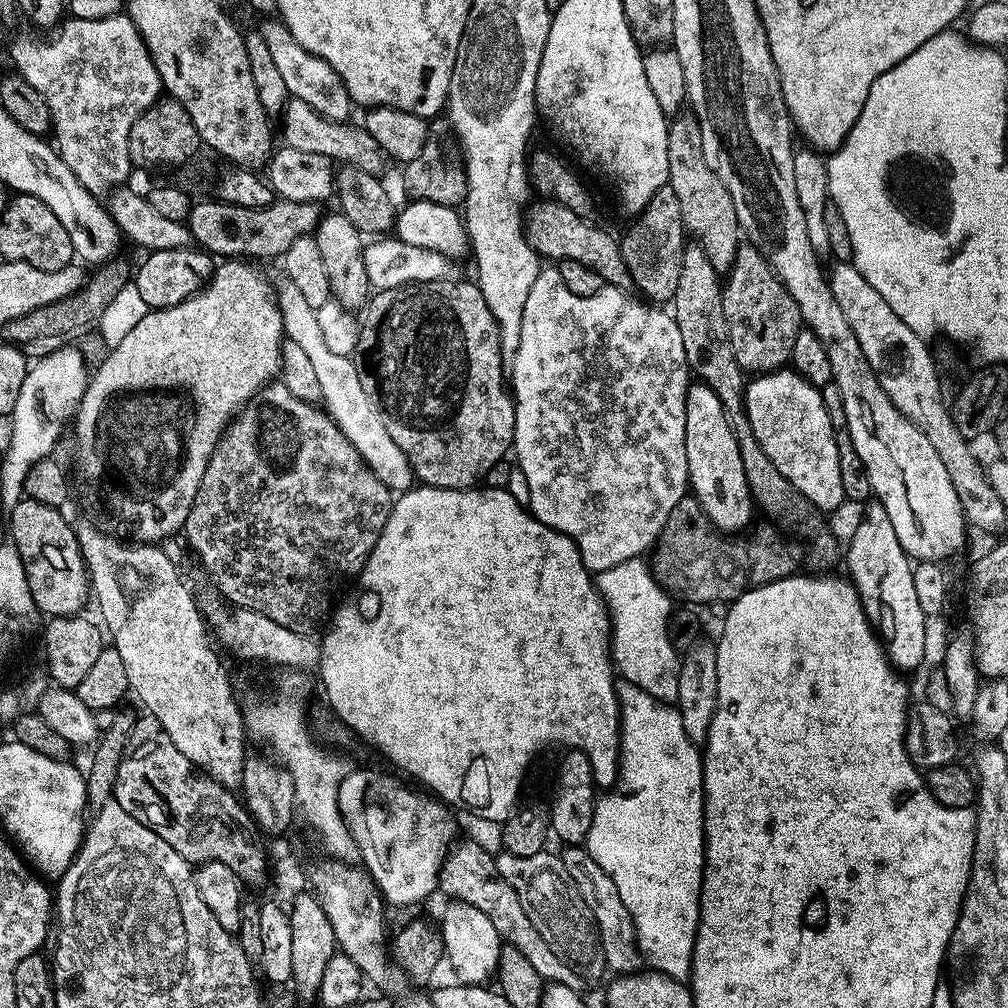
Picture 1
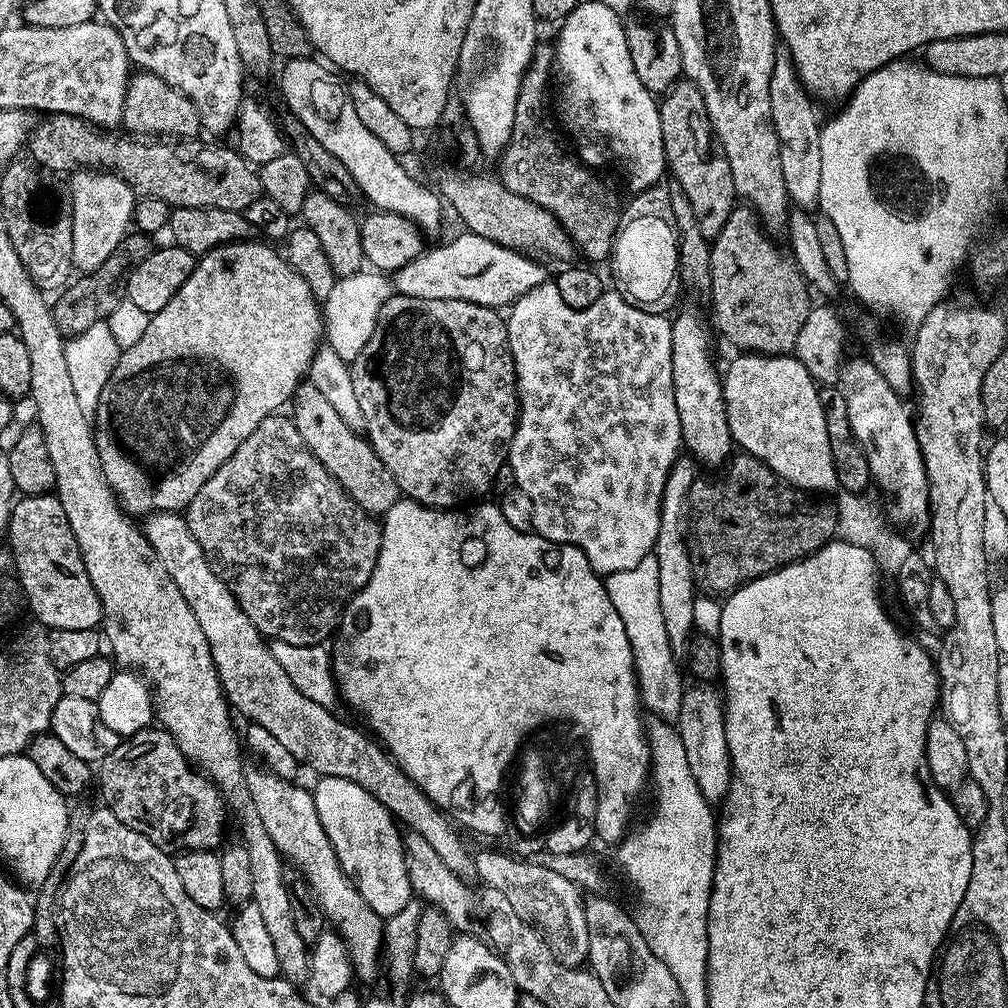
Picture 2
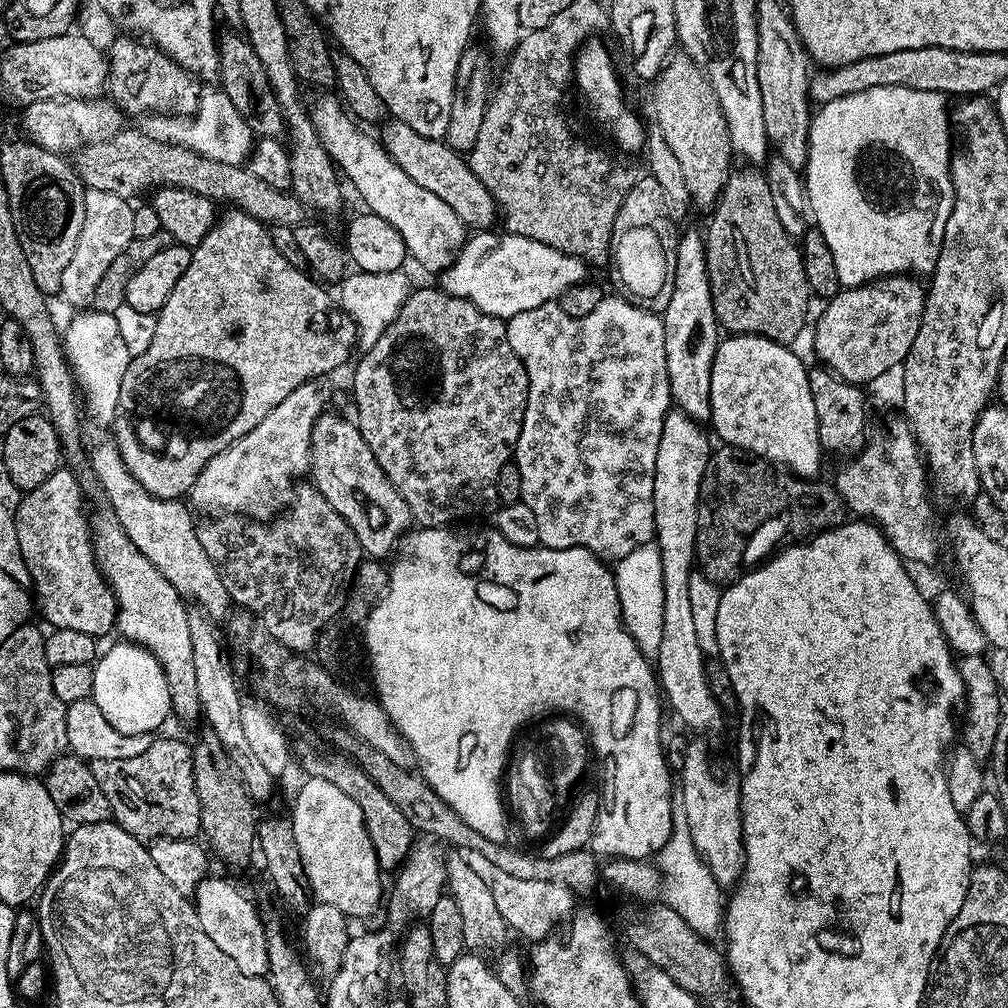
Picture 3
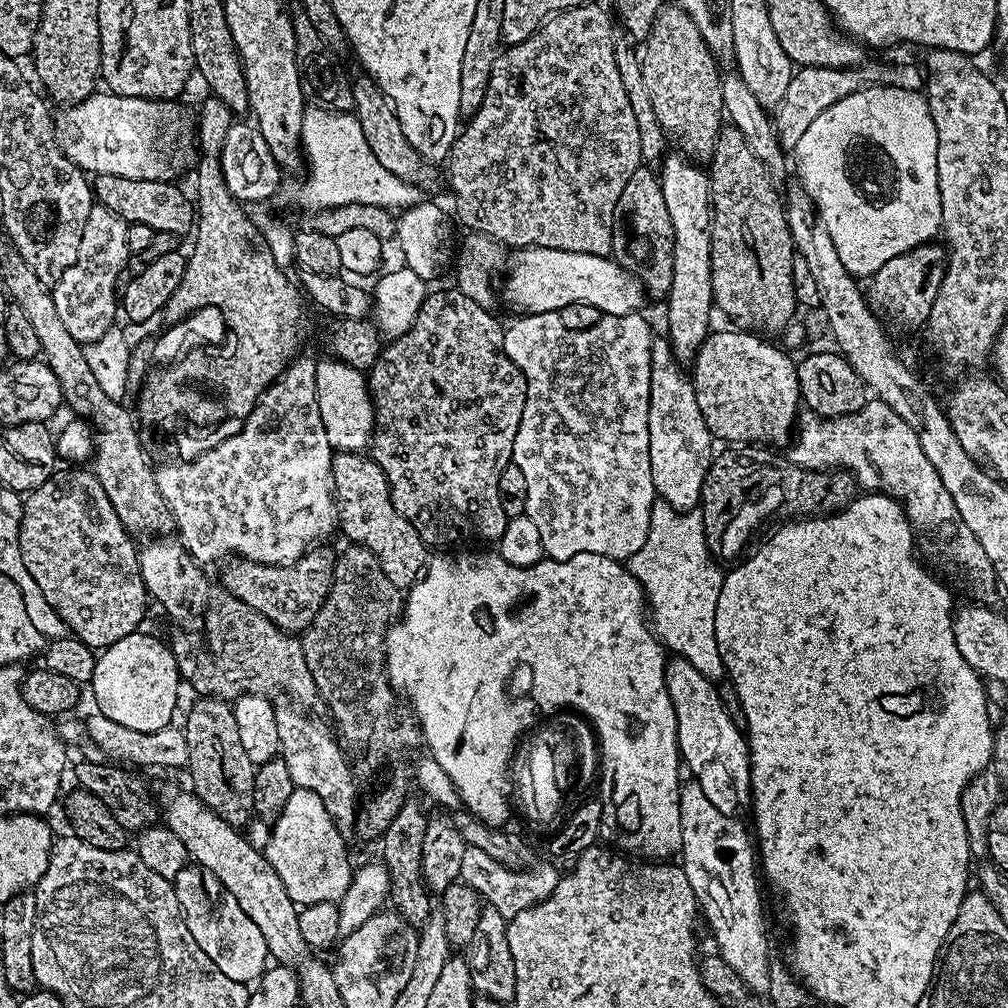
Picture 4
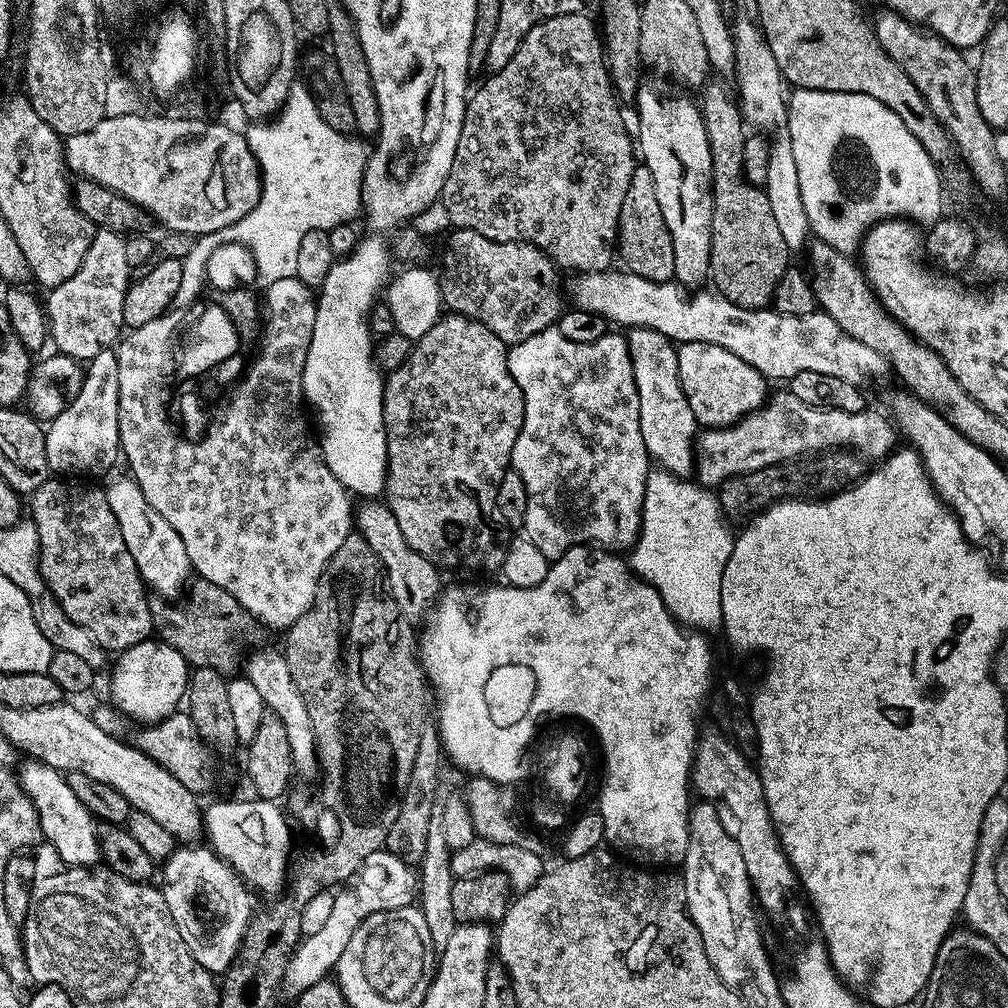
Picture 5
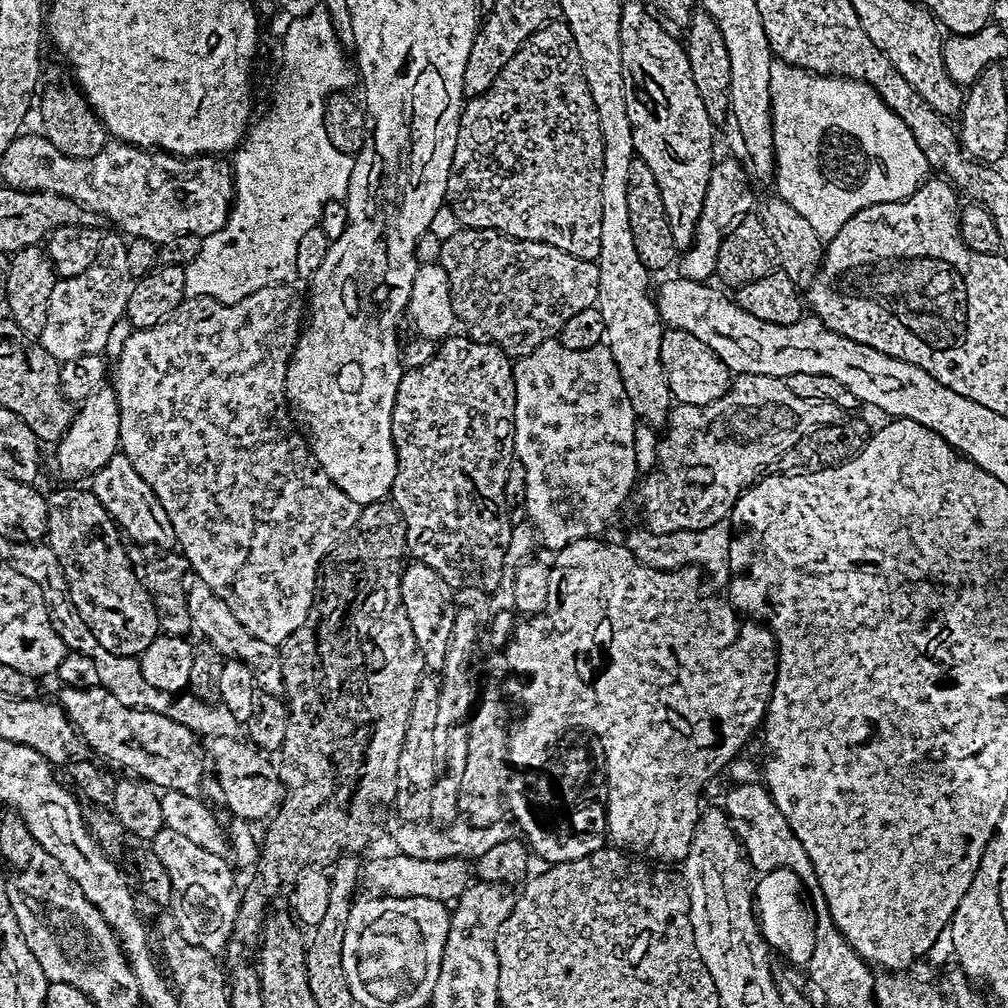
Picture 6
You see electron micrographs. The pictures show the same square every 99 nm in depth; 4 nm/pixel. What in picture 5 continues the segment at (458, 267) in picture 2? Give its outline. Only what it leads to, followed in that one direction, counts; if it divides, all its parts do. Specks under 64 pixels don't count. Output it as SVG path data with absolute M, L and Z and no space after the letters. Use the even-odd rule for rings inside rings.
M627 270L616 271L573 275L571 303L603 316L613 325L649 328L677 345L686 342L717 344L738 354L742 362L750 362L772 382L787 382L794 374L802 374L802 370L818 370L820 374L834 374L834 378L864 386L871 376L885 371L884 357L842 331L838 322L825 312L817 310L795 316L782 314L771 307L743 308L712 290L696 290L690 295L689 289L672 280L654 282Z

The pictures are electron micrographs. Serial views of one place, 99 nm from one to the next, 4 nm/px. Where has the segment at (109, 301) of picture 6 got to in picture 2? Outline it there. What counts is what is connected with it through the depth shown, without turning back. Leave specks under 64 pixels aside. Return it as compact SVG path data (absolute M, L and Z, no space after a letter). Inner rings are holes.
M90 167L73 171L68 188L72 191L72 229L74 250L72 266L77 273L98 270L114 254L114 250L128 235L134 224L138 196L131 185L115 174L97 174Z

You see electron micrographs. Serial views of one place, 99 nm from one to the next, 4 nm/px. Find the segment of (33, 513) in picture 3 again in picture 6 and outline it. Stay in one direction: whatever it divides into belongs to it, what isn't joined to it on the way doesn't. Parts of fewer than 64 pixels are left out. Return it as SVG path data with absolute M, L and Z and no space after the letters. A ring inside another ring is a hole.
M60 486L57 492L48 492L48 534L46 543L54 552L58 560L58 566L64 575L64 581L68 587L68 600L76 608L76 613L86 622L86 626L110 650L110 654L119 656L139 657L146 650L156 636L161 635L158 622L158 614L152 605L150 597L131 569L130 559L127 558L125 541L122 533L116 527L116 521L110 518L110 514L98 502L98 498L84 486Z

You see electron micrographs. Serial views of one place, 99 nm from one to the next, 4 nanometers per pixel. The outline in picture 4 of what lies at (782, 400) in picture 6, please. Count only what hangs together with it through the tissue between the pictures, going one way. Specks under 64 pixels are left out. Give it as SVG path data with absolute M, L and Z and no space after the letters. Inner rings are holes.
M879 398L869 399L868 404L862 406L862 410L845 416L819 416L817 412L801 411L791 444L792 449L786 452L787 463L815 472L843 470L854 477L857 485L865 493L890 496L898 501L904 507L904 513L912 527L914 544L919 555L929 565L937 564L940 568L949 568L950 571L956 572L957 578L968 584L969 590L977 596L977 601L987 601L987 596L992 591L997 591L996 571L990 558L986 556L986 550L982 548L982 542L978 542L970 526L962 522L958 506L954 506L954 498L950 498L946 486L942 486L942 478L938 478L938 470L934 470L930 458L926 458L926 453L922 451L922 442L918 442L918 434L914 434L914 430L906 426L906 421L894 414L890 406L886 406L886 402Z

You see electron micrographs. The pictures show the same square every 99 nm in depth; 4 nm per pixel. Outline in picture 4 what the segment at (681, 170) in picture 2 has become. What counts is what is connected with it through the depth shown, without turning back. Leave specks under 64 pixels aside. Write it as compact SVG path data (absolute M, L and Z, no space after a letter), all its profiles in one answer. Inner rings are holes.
M666 6L661 10L647 40L643 41L640 65L642 79L650 94L650 102L654 105L654 114L670 137L671 143L673 140L680 147L677 149L693 162L711 161L720 137L720 116L722 120L725 115L722 102L722 71L720 72L719 68L721 65L706 46L706 38L702 38L698 26L694 26L694 18L690 18L690 14L686 14L684 8Z

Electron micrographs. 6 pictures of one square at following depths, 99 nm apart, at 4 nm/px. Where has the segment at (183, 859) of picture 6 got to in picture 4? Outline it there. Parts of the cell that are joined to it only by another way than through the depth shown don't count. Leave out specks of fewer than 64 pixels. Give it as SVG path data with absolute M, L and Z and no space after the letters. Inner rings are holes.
M195 862L189 863L176 876L174 887L180 903L180 915L194 942L202 946L206 958L210 958L210 962L214 962L226 978L234 978L234 982L248 986L251 980L252 983L259 981L270 960L266 938L262 938L262 930L258 930L258 926L242 914L242 906L234 902L234 894L227 892L210 870L201 868Z

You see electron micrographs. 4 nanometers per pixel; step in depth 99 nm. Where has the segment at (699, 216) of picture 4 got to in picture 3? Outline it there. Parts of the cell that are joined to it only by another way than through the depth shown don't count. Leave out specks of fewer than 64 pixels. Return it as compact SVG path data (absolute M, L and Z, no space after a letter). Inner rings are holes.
M688 232L676 240L674 286L662 319L666 334L666 374L670 382L673 405L694 421L711 421L710 370L722 339L722 329L712 301L710 278L706 270L704 236L701 233Z

